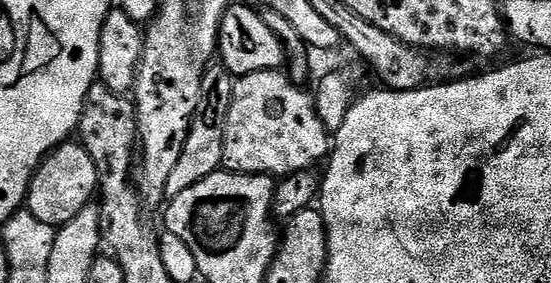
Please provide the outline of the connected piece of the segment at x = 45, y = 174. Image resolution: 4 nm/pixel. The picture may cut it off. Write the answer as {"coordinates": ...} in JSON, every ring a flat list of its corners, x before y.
{"coordinates":[[66,141,38,165,29,186,27,209,32,215,39,217,39,221,56,229,71,221,71,217,76,217,79,209,94,202,98,191,95,161,91,161,87,149,80,142]]}

